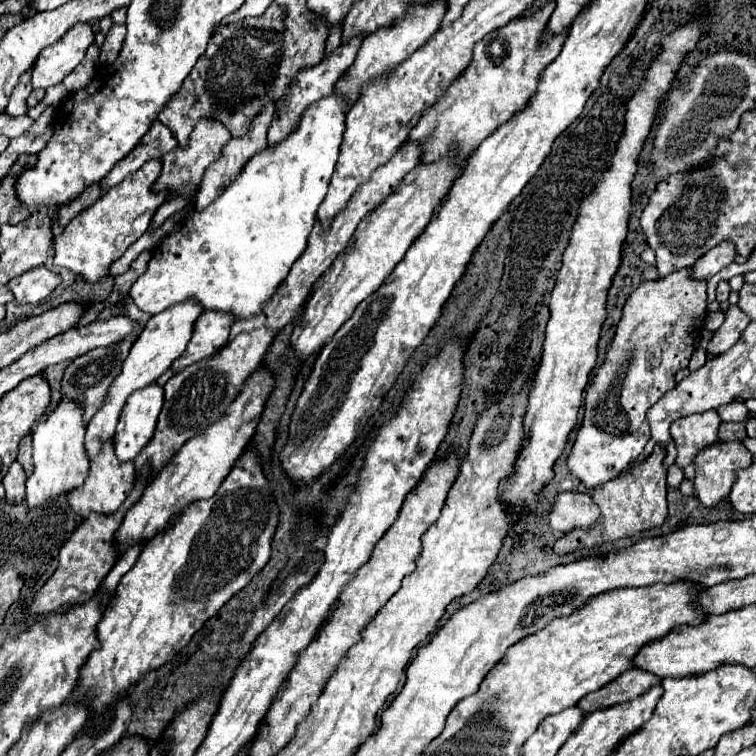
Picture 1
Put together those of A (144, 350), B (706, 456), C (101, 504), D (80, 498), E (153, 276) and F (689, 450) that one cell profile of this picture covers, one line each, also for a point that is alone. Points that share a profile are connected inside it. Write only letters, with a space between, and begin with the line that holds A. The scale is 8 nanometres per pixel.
A
B
C D
E
F

